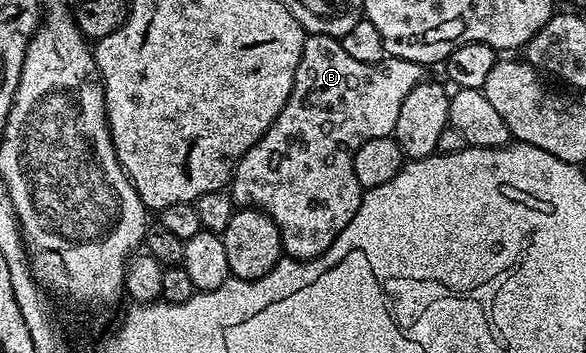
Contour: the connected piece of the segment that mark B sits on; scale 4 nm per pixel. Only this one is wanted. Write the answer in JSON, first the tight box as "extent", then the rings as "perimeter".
{"extent":[231,34,426,261],"perimeter":[[[306,34],[303,53],[299,57],[299,65],[295,69],[295,81],[291,85],[291,93],[287,97],[279,117],[275,117],[275,121],[267,129],[267,133],[263,133],[261,140],[239,160],[237,168],[233,170],[231,194],[234,204],[238,208],[256,207],[259,211],[266,211],[273,218],[275,225],[279,229],[281,246],[288,258],[300,261],[319,257],[335,241],[335,237],[339,237],[339,233],[343,233],[343,229],[347,229],[351,217],[355,217],[355,213],[361,204],[363,189],[355,177],[355,165],[353,164],[355,153],[363,144],[375,137],[392,136],[395,129],[395,121],[399,121],[399,105],[403,105],[403,97],[407,97],[407,93],[411,93],[411,89],[415,84],[422,82],[426,78],[425,71],[426,68],[422,64],[415,61],[407,61],[406,59],[386,57],[378,63],[355,61],[344,51],[341,40],[332,39],[330,35]]]}

